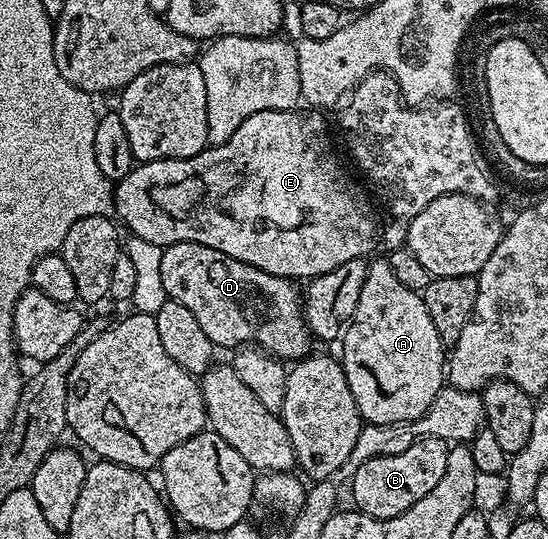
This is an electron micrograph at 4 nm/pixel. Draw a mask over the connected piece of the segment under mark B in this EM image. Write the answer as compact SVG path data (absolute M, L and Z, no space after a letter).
M419 438L401 449L399 456L379 456L367 460L367 464L359 464L351 480L352 505L372 518L390 518L407 512L415 500L423 500L439 484L447 468L449 447L445 438Z

